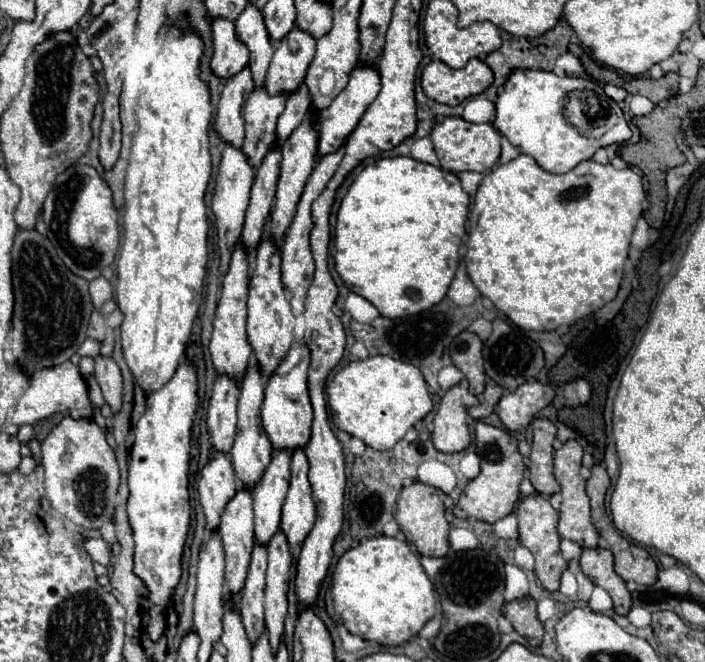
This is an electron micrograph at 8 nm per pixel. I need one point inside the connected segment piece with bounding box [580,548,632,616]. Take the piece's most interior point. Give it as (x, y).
(597, 564)

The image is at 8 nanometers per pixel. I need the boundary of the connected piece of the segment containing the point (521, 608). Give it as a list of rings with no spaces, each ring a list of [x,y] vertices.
[[[524,596],[518,600],[506,602],[504,616],[512,622],[514,630],[530,642],[530,646],[542,644],[544,626],[536,616],[536,600],[532,596]]]

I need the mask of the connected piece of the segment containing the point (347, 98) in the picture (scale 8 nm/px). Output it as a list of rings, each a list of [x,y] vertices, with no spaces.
[[[368,64],[354,66],[352,72],[350,72],[348,86],[332,100],[332,104],[322,114],[322,120],[320,120],[320,140],[318,140],[318,150],[320,150],[322,156],[330,154],[332,150],[338,150],[342,146],[342,142],[358,126],[358,122],[360,122],[362,114],[366,112],[366,108],[374,102],[378,92],[380,92],[380,74],[378,74],[378,70],[374,66],[368,66]]]

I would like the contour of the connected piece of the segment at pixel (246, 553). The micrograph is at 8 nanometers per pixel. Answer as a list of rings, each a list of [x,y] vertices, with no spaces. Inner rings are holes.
[[[240,488],[226,504],[220,520],[220,536],[226,550],[226,582],[232,594],[244,588],[248,562],[254,542],[254,514],[252,514],[252,492]]]

